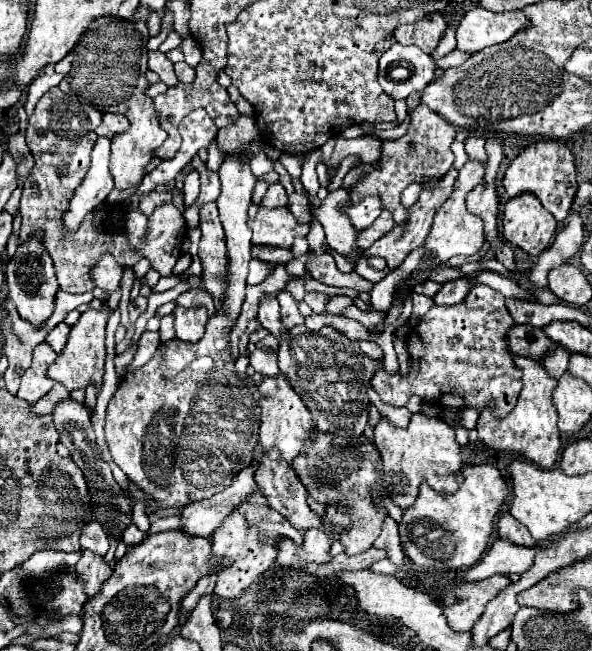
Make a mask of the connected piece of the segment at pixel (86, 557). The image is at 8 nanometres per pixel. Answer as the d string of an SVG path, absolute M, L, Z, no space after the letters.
M83 550L81 560L77 562L75 570L85 582L87 596L97 594L99 586L111 576L111 566L109 566L109 562L105 562L105 556L99 556L91 550Z

